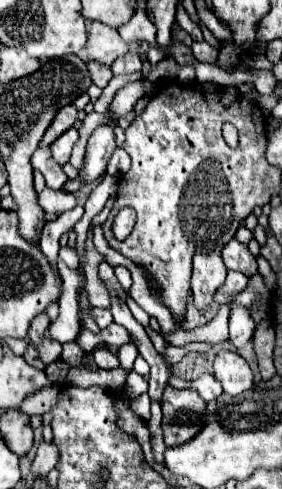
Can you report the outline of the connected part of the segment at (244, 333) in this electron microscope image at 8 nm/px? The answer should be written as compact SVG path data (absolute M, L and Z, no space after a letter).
M232 305L230 313L230 343L236 349L242 349L254 335L256 323L252 321L250 313L242 305Z

